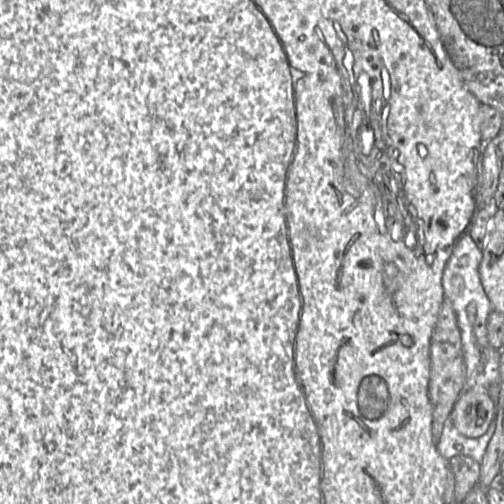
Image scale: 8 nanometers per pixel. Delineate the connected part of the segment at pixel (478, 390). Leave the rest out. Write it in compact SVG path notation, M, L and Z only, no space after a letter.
M476 385L464 389L454 404L450 419L460 434L467 438L478 438L488 430L494 412L494 402L488 389Z

